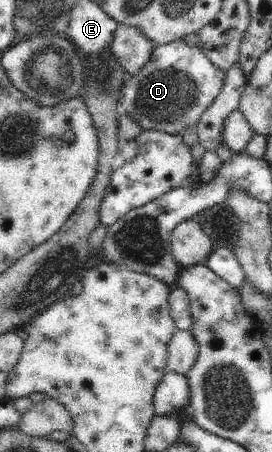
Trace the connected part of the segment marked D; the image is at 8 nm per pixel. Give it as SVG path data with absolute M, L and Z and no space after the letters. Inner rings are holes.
M175 40L155 47L148 64L140 72L124 79L120 105L144 131L152 129L172 135L181 134L188 126L198 124L202 114L222 90L226 77L227 72L216 68L202 54L200 47Z

